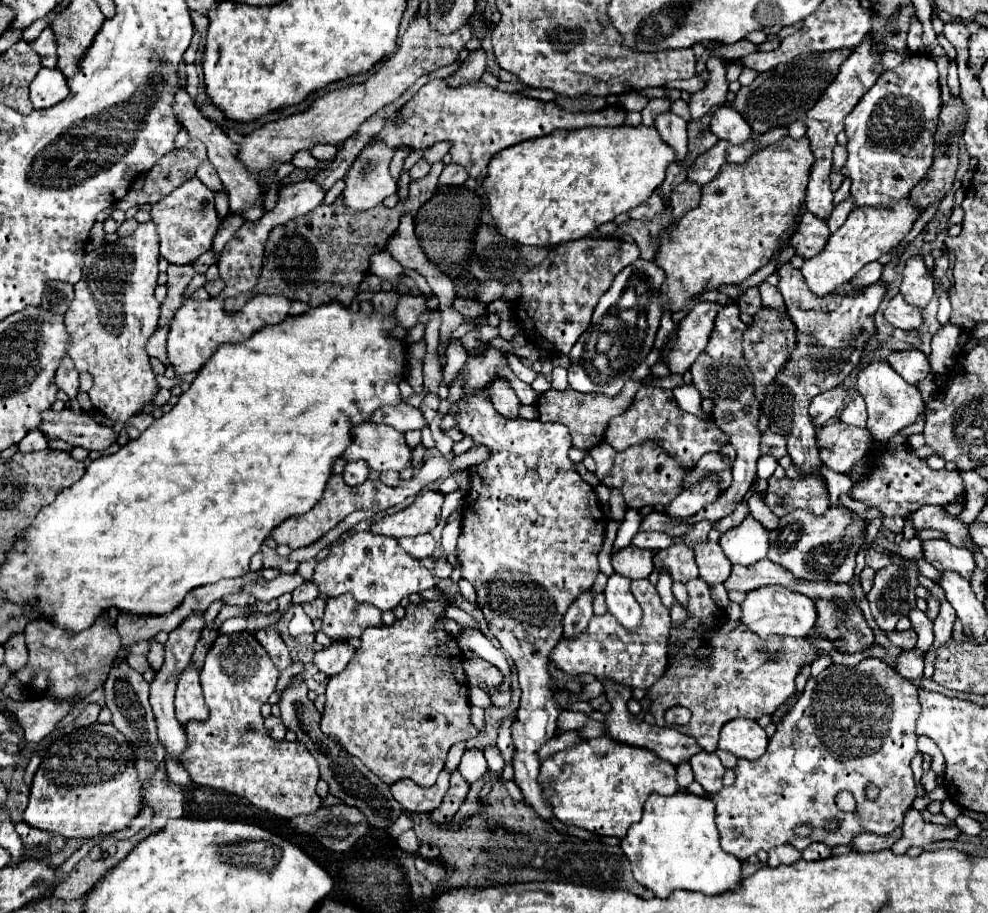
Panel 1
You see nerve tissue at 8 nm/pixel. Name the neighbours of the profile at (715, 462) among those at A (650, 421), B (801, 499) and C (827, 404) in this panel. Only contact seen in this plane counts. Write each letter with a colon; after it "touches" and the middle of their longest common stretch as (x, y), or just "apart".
A: touches (704, 454)
B: apart
C: apart

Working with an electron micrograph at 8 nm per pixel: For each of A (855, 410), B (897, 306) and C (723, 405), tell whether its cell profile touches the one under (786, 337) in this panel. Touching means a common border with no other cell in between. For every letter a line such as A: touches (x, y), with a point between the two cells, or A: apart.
A: apart
B: apart
C: touches (747, 367)

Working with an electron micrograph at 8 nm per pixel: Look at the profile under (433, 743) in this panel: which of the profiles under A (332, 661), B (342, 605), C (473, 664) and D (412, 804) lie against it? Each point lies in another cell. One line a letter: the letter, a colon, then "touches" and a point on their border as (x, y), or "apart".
A: touches (344, 668)
B: touches (371, 627)
C: touches (463, 671)
D: touches (416, 782)

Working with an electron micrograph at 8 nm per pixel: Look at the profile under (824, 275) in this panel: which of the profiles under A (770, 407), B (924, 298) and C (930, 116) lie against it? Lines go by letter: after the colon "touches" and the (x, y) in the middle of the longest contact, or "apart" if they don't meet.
A: touches (809, 287)
B: apart
C: touches (882, 204)

